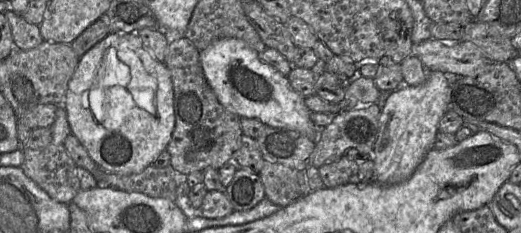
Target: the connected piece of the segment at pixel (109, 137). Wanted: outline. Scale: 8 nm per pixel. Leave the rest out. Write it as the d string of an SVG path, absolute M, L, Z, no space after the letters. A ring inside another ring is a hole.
M109 33L79 58L63 107L71 134L104 170L121 175L141 173L166 151L175 127L174 90L170 72L145 47L136 33Z

